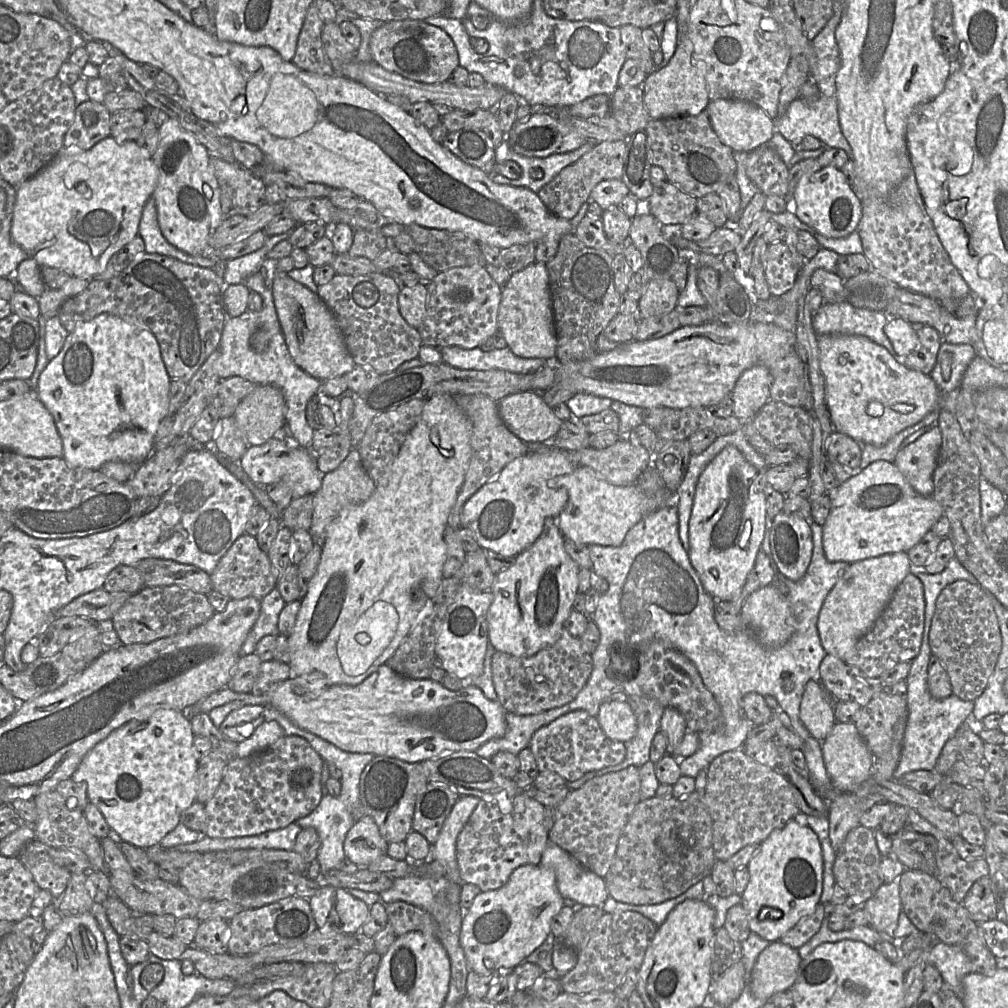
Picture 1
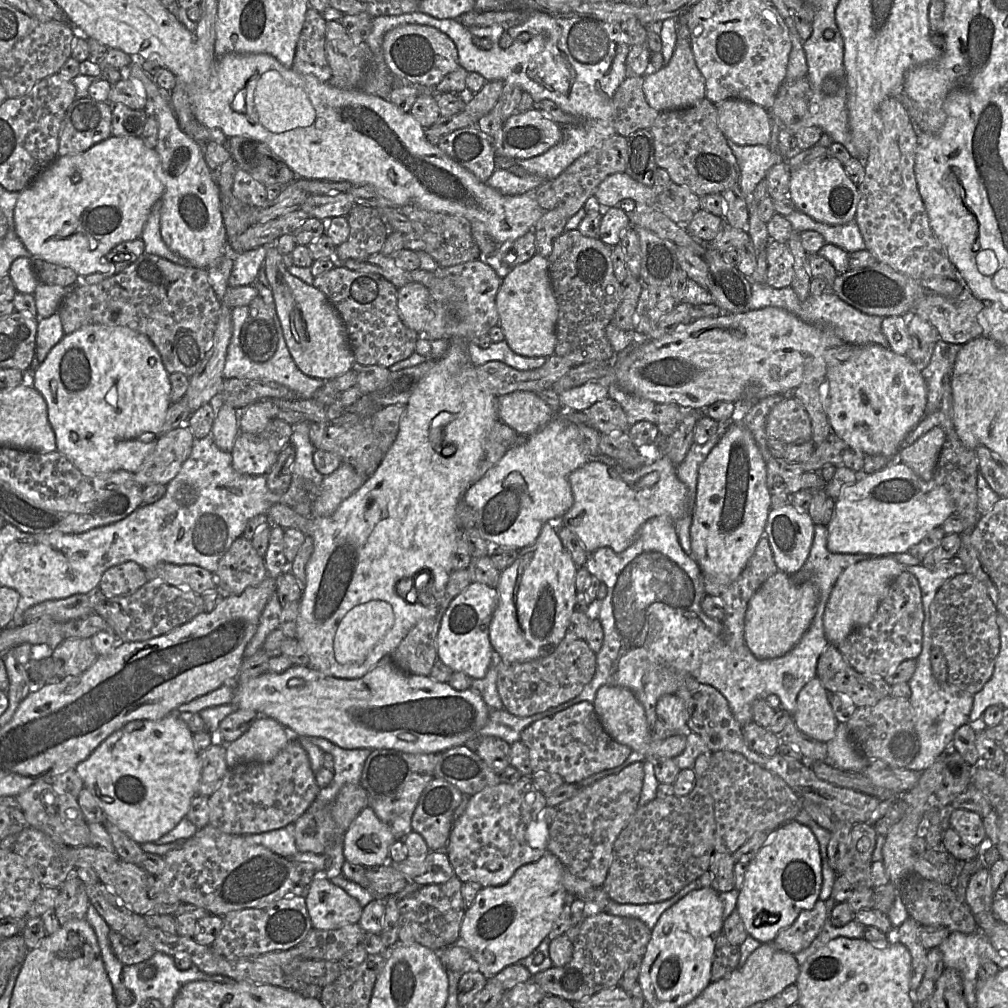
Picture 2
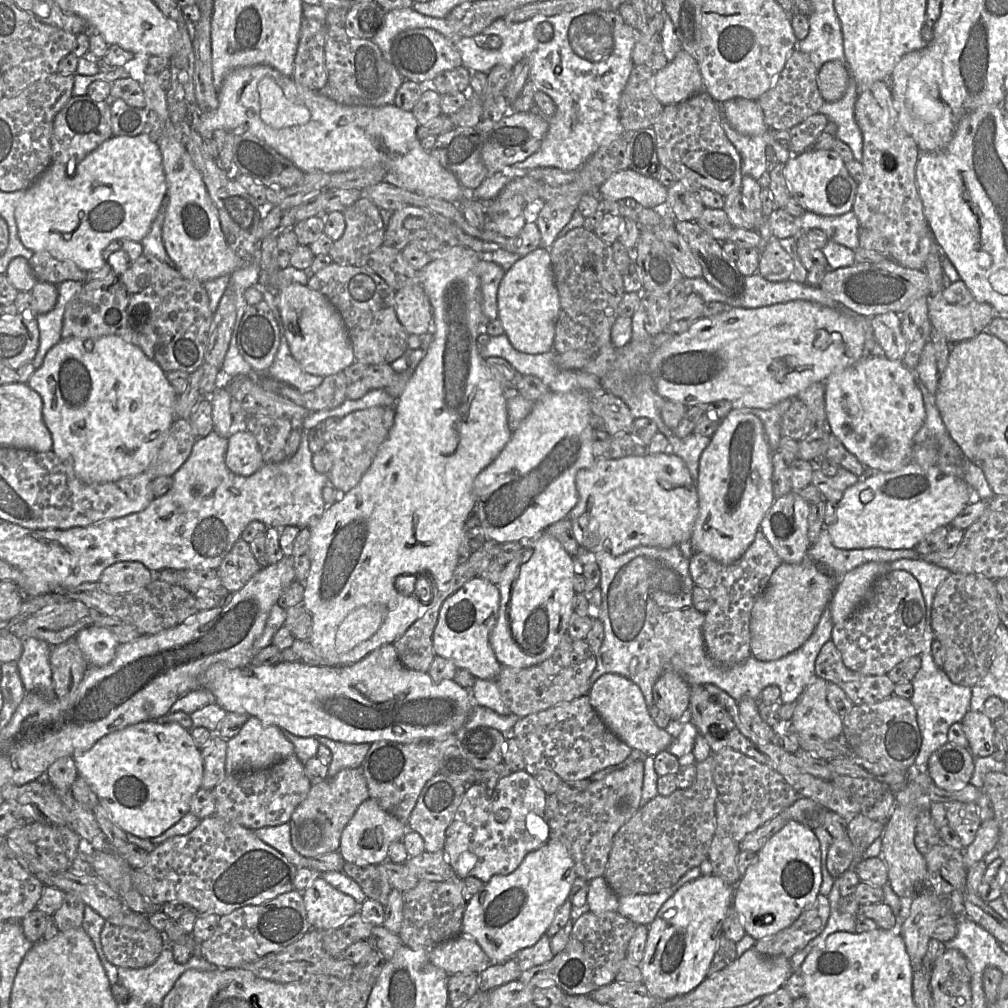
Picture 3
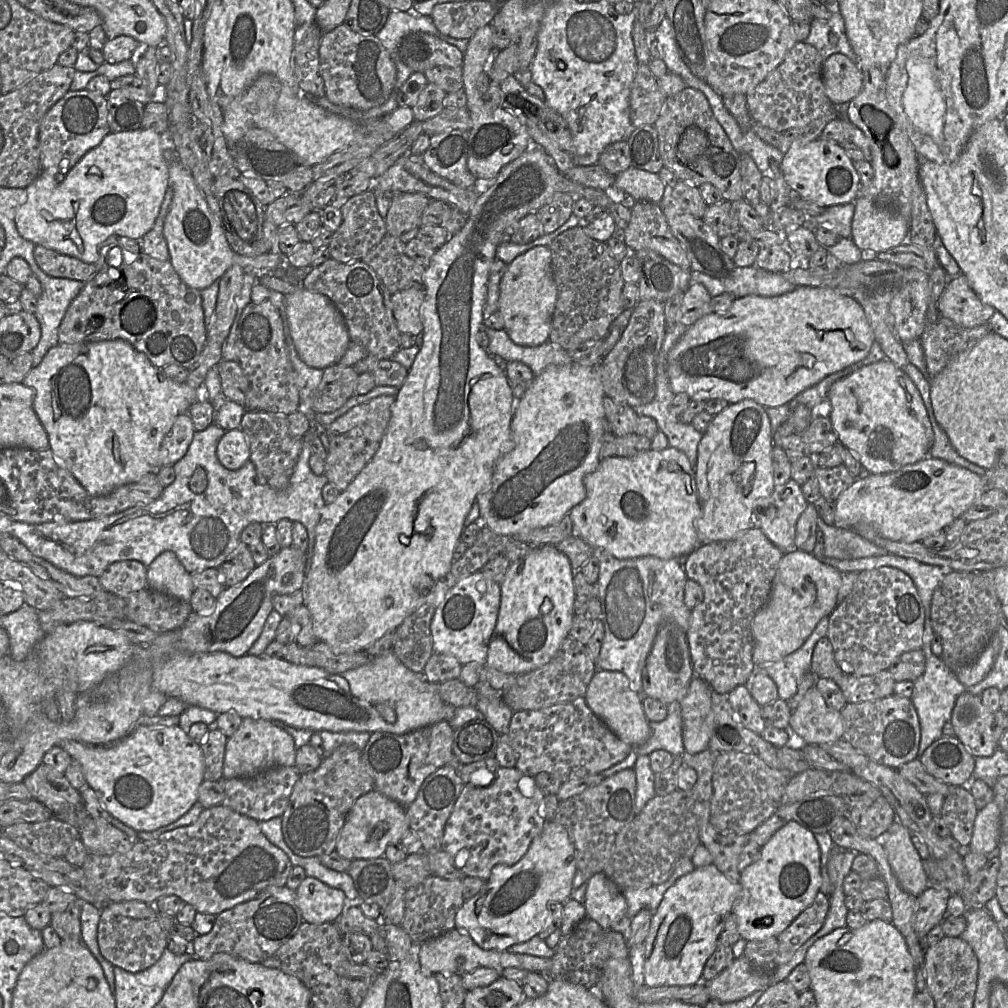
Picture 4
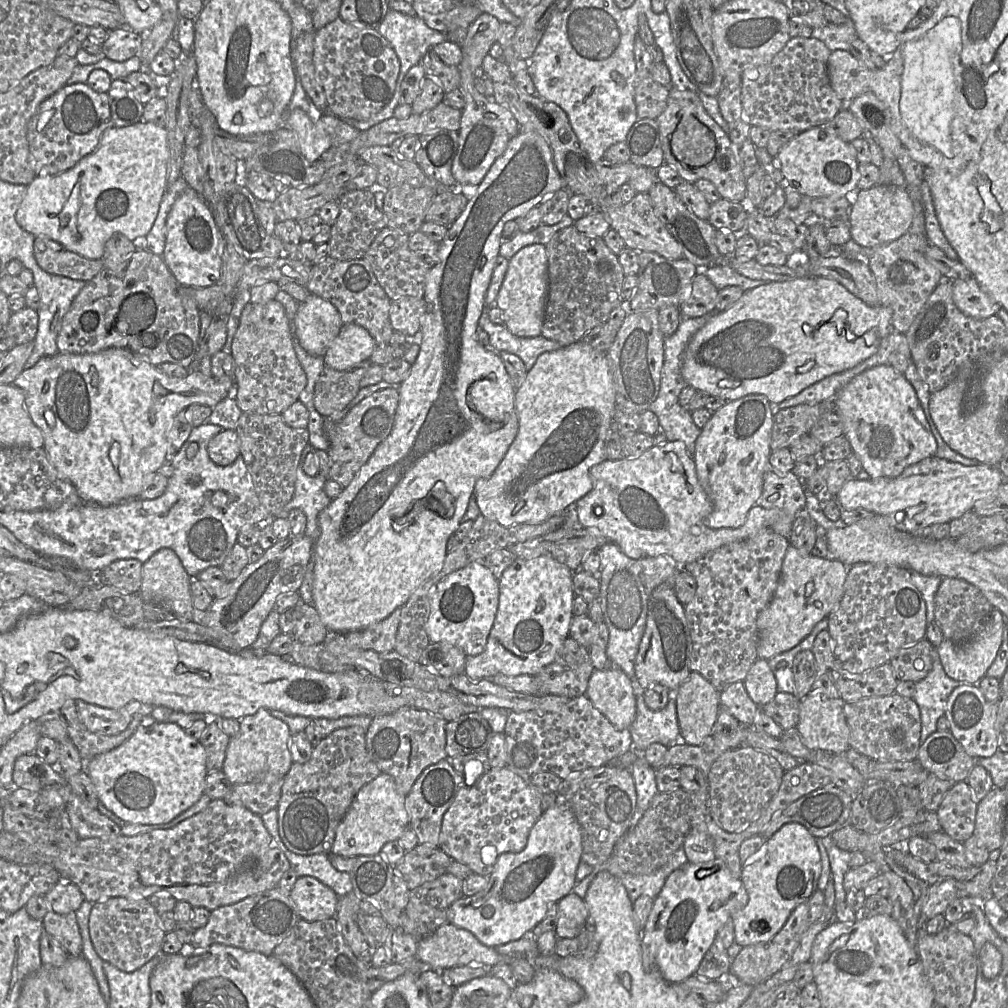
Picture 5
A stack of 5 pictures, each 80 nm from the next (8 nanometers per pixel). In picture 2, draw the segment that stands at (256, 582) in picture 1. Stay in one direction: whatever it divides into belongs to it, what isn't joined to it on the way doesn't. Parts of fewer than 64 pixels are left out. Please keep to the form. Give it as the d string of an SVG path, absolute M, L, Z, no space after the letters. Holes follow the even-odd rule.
M240 536L232 543L228 551L219 560L214 575L217 581L217 588L224 594L240 595L246 588L261 583L268 576L268 571L264 557L261 557L256 552L251 540Z

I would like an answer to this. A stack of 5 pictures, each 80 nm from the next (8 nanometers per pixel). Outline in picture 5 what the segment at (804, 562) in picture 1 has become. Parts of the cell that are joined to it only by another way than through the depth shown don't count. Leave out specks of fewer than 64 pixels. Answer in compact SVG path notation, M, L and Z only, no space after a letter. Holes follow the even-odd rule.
M769 469L764 474L762 493L756 504L765 509L776 508L782 511L771 529L785 538L789 538L797 514L806 510L804 483L793 471L778 474Z

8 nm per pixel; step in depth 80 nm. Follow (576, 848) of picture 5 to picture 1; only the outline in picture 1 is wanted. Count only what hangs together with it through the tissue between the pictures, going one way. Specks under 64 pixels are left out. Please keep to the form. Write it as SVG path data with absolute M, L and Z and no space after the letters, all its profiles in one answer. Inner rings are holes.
M526 864L515 869L506 885L490 891L481 891L465 912L460 944L464 950L469 971L481 975L507 974L519 965L546 940L551 931L552 919L563 905L563 897L557 886L555 872L542 865Z

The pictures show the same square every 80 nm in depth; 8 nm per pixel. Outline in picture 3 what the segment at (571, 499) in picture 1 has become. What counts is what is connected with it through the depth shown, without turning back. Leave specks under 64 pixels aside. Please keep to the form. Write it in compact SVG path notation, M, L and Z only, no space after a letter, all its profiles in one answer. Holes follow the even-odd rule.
M670 451L619 459L597 458L592 466L577 472L575 484L579 500L567 518L584 551L607 551L614 556L620 556L639 546L670 548L689 541L692 537L698 515L696 484L684 461Z

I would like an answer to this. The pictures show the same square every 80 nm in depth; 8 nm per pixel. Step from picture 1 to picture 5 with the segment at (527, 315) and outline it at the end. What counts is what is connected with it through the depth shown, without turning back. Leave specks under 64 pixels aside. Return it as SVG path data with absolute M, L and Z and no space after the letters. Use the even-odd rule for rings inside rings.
M533 244L520 249L510 260L495 300L503 312L504 325L518 337L536 337L542 333L548 298L548 255L545 245Z

